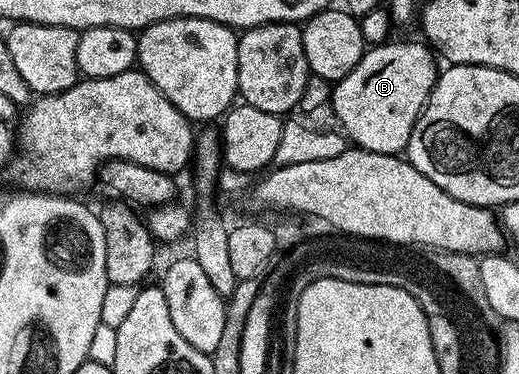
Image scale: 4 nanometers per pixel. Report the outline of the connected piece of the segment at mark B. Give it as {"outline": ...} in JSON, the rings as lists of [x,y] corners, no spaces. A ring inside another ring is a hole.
{"outline":[[[394,42],[371,46],[362,54],[356,69],[332,87],[332,108],[338,118],[337,126],[347,140],[355,148],[381,155],[405,152],[412,129],[440,74],[440,67],[434,64],[435,52],[425,42]]]}

